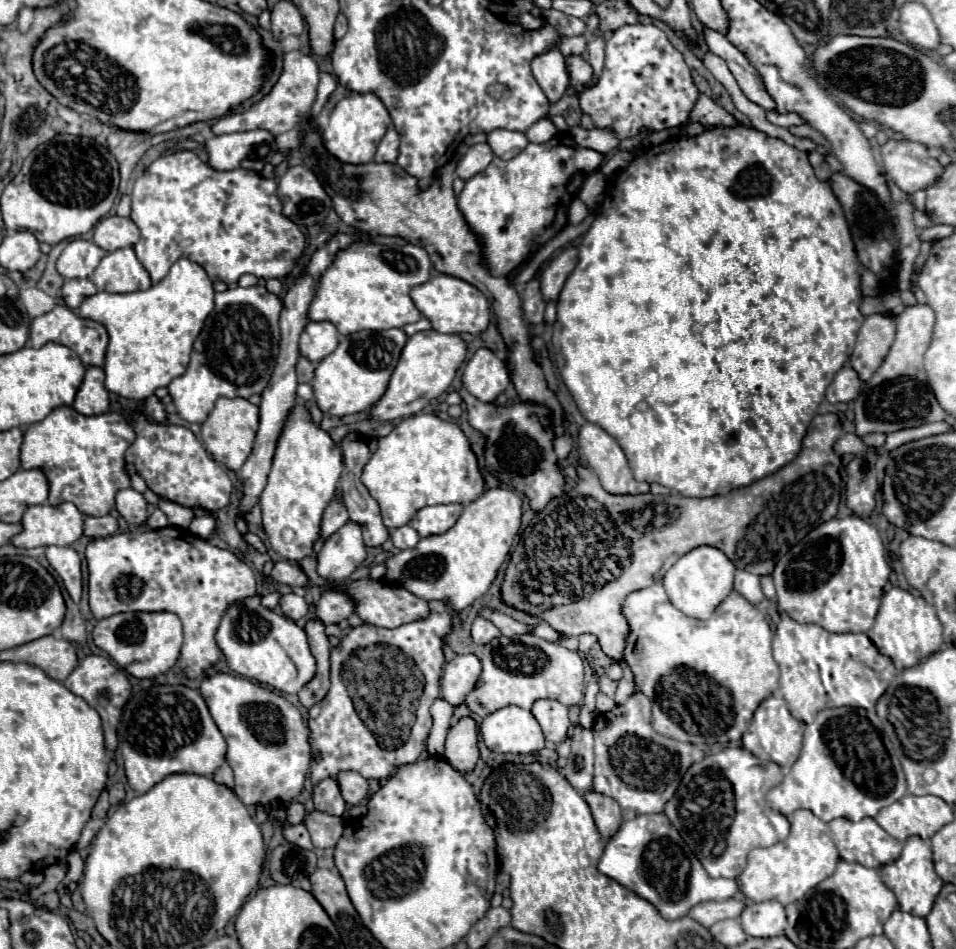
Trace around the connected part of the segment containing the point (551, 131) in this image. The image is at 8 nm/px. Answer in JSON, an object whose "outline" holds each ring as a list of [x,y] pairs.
{"outline":[[[542,118],[542,120],[538,120],[536,124],[532,124],[530,128],[528,128],[528,132],[526,132],[526,136],[528,136],[528,140],[530,142],[548,142],[552,136],[556,134],[556,128],[554,128],[554,124],[548,120],[548,118]]]}

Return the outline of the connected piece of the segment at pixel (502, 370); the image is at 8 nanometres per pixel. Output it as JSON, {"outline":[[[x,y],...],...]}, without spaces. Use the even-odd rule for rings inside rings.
{"outline":[[[480,348],[466,362],[462,384],[478,400],[494,402],[508,388],[510,374],[502,360],[498,360],[488,348]]]}

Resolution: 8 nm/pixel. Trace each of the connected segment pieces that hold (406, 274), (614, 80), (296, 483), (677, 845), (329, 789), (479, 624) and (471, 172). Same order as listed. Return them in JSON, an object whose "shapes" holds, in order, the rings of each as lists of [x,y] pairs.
{"shapes":[[[[354,242],[338,252],[332,266],[320,278],[308,318],[332,322],[344,336],[358,330],[388,330],[418,322],[422,314],[412,302],[410,290],[428,282],[430,270],[432,260],[422,246]]],[[[654,24],[622,26],[606,40],[606,62],[600,82],[580,94],[580,108],[598,128],[612,128],[620,140],[636,136],[640,128],[664,130],[688,120],[698,98],[690,68],[682,54]]],[[[296,404],[282,428],[268,484],[260,496],[262,524],[280,558],[298,562],[312,554],[324,508],[332,502],[342,472],[342,450],[326,430],[316,426],[304,404]]],[[[644,814],[624,822],[618,834],[606,844],[598,870],[648,900],[666,920],[686,916],[688,910],[700,902],[728,900],[740,890],[738,882],[732,878],[710,878],[688,846],[684,856],[684,840],[664,814]]],[[[326,778],[322,780],[312,794],[314,800],[314,808],[318,812],[330,814],[330,816],[342,816],[346,810],[346,802],[338,790],[338,782],[334,782],[334,778]]],[[[476,618],[474,624],[472,624],[472,638],[474,638],[474,642],[478,642],[478,644],[488,644],[490,640],[500,638],[500,630],[498,630],[490,620]]],[[[474,144],[468,148],[464,158],[458,162],[456,174],[462,180],[468,180],[468,178],[480,174],[482,170],[486,170],[486,166],[492,162],[492,158],[494,158],[494,154],[488,144]]]]}

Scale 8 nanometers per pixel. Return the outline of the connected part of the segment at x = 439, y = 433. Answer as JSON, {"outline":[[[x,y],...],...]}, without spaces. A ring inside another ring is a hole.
{"outline":[[[416,414],[394,424],[392,432],[378,440],[378,450],[362,470],[362,484],[378,502],[386,528],[398,528],[430,504],[468,504],[484,492],[478,462],[464,432],[434,414]]]}

